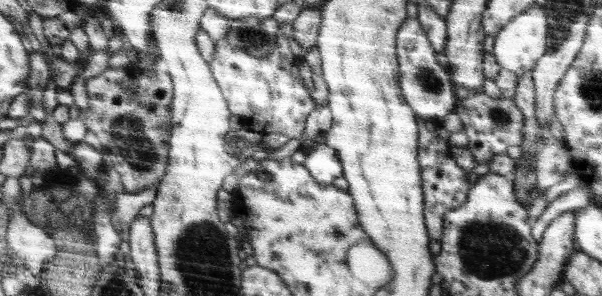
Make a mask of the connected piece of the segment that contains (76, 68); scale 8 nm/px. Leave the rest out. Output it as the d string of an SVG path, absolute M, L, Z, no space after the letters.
M86 42L84 52L80 54L73 63L69 63L61 57L57 57L52 49L49 49L49 51L42 51L41 53L45 53L45 56L47 56L49 69L54 73L54 77L51 76L51 78L54 80L56 87L60 90L70 88L77 79L77 75L87 67L87 63L89 63L93 52L94 49L87 45Z

